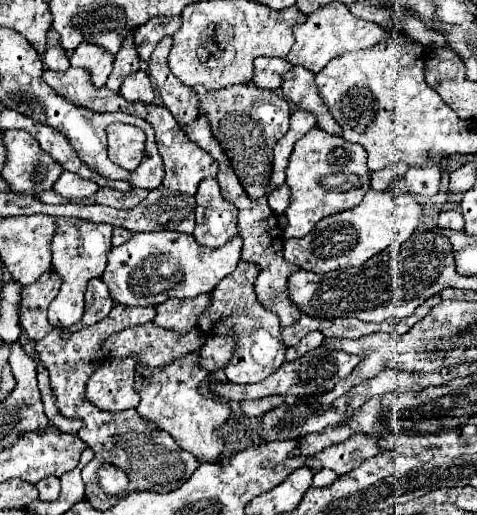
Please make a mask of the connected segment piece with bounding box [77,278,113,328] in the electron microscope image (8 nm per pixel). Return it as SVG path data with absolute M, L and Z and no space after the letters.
M93 278L87 284L85 312L83 312L83 318L77 326L85 328L85 326L91 326L91 324L103 320L109 314L111 308L113 308L113 298L109 296L109 290L107 290L105 282L101 278Z

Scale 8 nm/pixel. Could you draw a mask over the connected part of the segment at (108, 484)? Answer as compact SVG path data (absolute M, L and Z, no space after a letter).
M103 466L103 468L97 472L97 476L99 476L99 482L101 482L101 486L105 488L107 494L123 492L123 490L127 490L127 486L129 486L127 474L121 472L121 470L115 468L115 466Z

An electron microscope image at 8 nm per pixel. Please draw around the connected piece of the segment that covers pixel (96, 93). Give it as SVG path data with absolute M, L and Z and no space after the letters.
M69 68L65 72L45 72L45 82L69 102L89 108L93 112L135 112L135 104L121 98L121 94L113 94L111 90L95 88L91 76L83 68Z

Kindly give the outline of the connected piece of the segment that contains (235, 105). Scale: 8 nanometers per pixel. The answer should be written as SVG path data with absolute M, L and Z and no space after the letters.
M255 84L227 86L221 90L205 90L205 86L193 88L199 96L199 112L211 120L211 132L227 152L231 166L249 194L251 200L259 200L269 194L269 174L273 170L273 146L289 130L289 104L277 92L257 88Z

